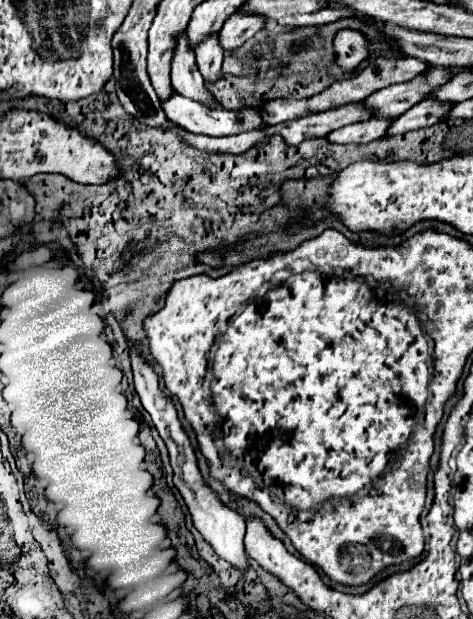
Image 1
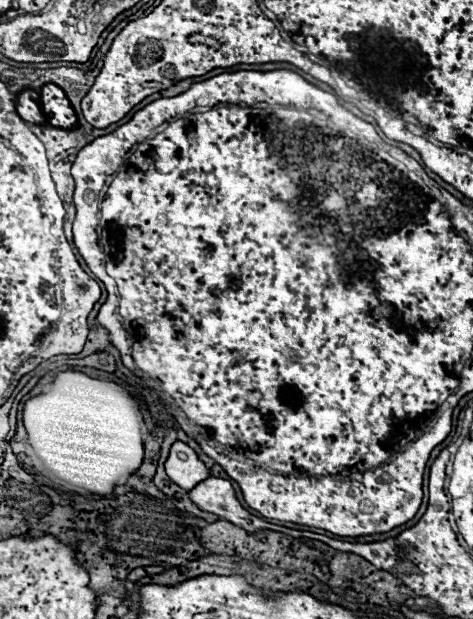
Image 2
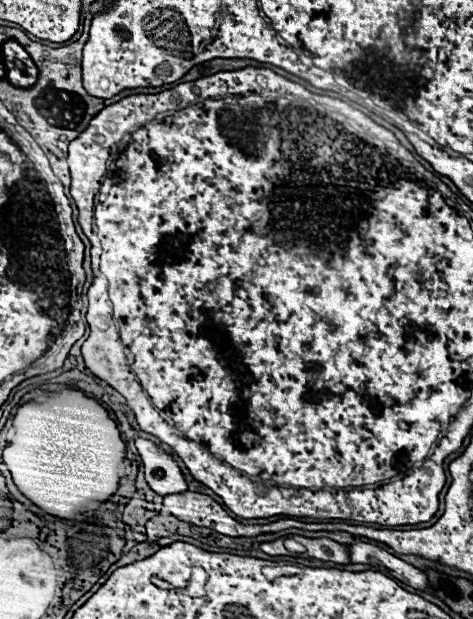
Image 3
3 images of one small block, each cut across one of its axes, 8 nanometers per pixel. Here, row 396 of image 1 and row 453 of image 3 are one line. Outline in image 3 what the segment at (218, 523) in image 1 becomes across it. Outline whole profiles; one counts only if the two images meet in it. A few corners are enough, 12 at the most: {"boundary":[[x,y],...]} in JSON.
{"boundary":[[138,438],[146,482],[156,494],[188,490],[176,460],[160,444]]}

